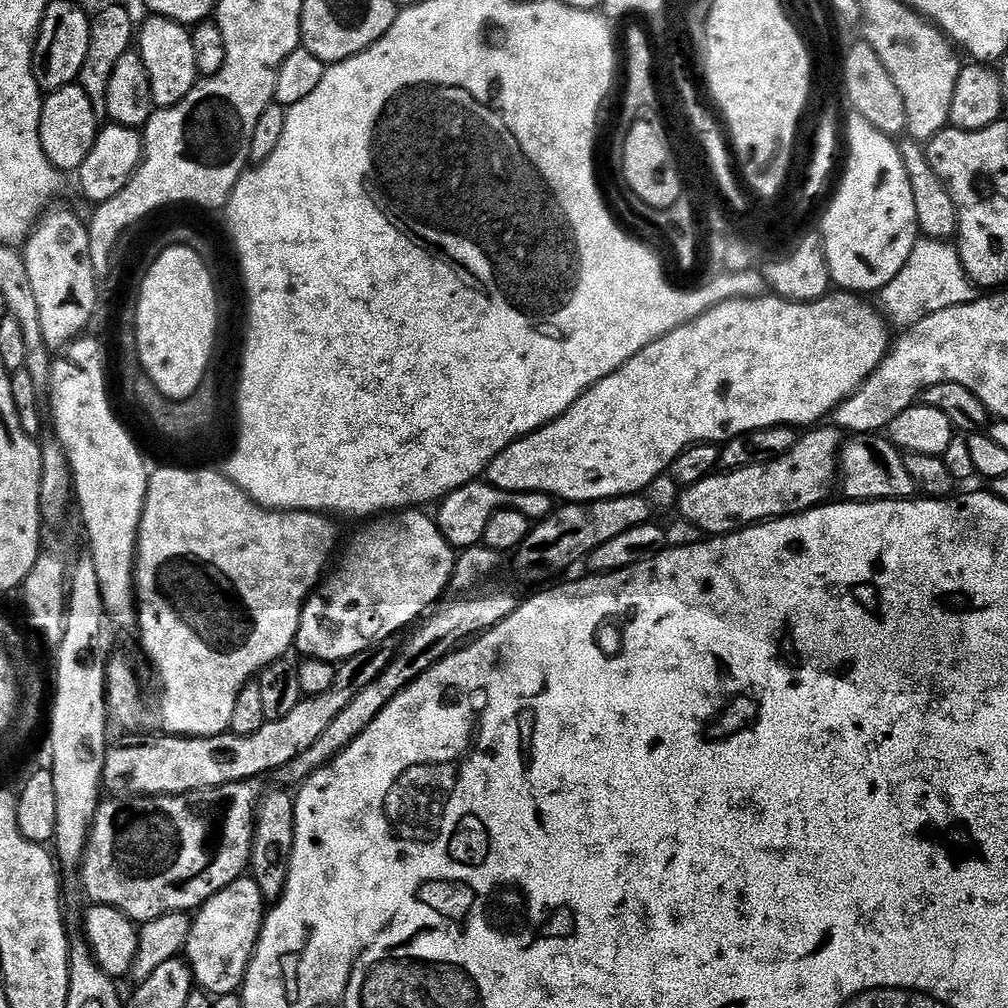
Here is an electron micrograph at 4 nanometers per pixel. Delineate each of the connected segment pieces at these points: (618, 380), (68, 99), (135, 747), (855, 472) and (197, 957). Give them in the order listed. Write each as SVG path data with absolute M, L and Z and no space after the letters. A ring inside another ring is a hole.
M843 290L833 291L820 300L809 304L796 304L794 301L784 300L775 294L755 296L752 300L727 300L718 306L714 306L706 314L702 314L689 324L681 328L674 328L669 336L654 341L646 346L630 362L626 362L614 374L602 378L594 387L583 392L574 402L570 410L566 410L556 420L552 420L545 428L531 432L520 440L514 441L498 458L492 460L488 467L486 479L495 488L501 488L507 492L547 492L553 498L559 498L564 502L579 502L582 500L605 500L606 498L618 498L619 496L635 496L643 493L645 488L654 482L654 478L665 475L671 469L672 464L684 453L686 448L694 444L723 445L735 436L747 436L750 432L761 432L763 428L794 428L803 429L805 426L816 426L821 423L823 416L831 417L833 412L845 399L852 396L874 374L874 370L888 355L890 340L888 330L890 324L877 309L863 304L859 295Z
M79 83L67 84L57 92L49 92L44 96L44 108L40 111L40 141L46 158L61 174L75 173L82 166L82 162L86 162L86 154L90 154L90 146L94 146L94 138L101 127L101 121L94 114L94 106Z
M381 642L374 648L367 648L362 654L354 654L354 658L343 661L337 667L334 674L334 682L330 682L328 689L321 696L304 696L290 710L290 714L282 718L265 720L254 734L235 736L231 730L222 736L166 736L163 734L136 734L133 740L125 744L113 743L108 751L104 753L104 772L102 788L109 797L131 798L134 796L186 796L189 794L204 794L209 790L219 790L227 784L237 784L243 780L256 780L267 772L279 773L288 767L298 754L306 754L318 738L322 738L324 731L350 706L354 700L354 694L362 690L362 686L368 686L391 662L394 648L391 643Z
M868 438L865 440L852 440L841 447L838 470L840 476L840 488L844 490L849 501L867 503L873 500L910 500L917 495L916 483L910 478L910 474L904 465L904 456L898 454L898 449L887 438Z
M250 878L230 882L226 890L218 890L214 898L196 909L191 917L189 938L182 952L199 991L212 998L231 996L241 991L265 914L266 901L262 890L258 890L258 882Z

